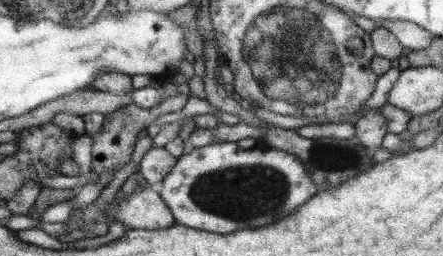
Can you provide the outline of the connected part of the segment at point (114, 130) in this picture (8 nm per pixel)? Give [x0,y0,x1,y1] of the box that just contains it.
[92,94,190,175]

